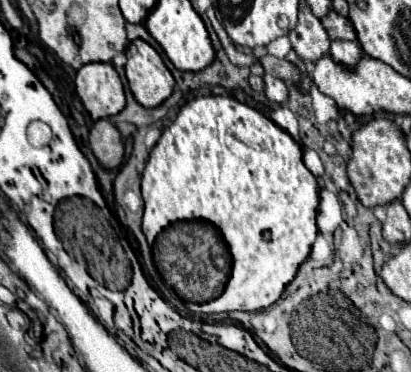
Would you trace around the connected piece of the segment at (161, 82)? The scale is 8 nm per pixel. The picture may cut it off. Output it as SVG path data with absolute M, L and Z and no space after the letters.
M134 39L126 49L126 57L128 85L140 105L158 107L172 95L174 77L152 45L142 39Z

